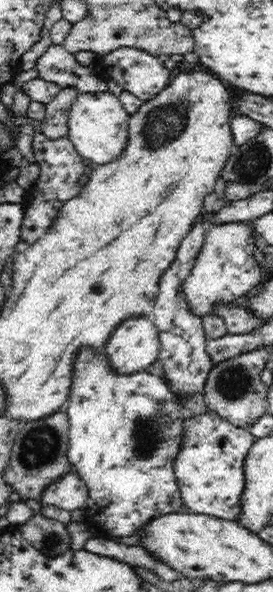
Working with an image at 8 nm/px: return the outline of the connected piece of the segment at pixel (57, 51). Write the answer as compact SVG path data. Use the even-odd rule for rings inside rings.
M50 45L48 50L36 60L35 68L38 70L40 78L59 84L61 87L74 87L82 93L106 92L106 90L109 90L107 81L96 73L92 66L84 67L80 65L75 56L67 52L63 45Z

